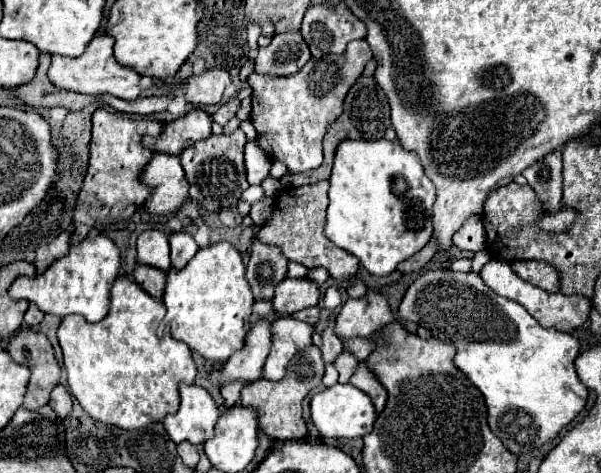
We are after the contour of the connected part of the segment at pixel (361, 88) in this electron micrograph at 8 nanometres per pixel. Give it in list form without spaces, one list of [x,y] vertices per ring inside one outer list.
[[[360,77],[356,81],[356,85],[348,91],[346,101],[344,101],[344,113],[336,119],[336,123],[330,125],[332,129],[328,129],[326,137],[324,137],[324,163],[318,169],[312,169],[308,173],[300,173],[300,175],[288,175],[288,181],[282,181],[284,187],[300,187],[300,185],[308,185],[308,183],[318,183],[322,179],[328,179],[332,173],[332,161],[334,161],[334,151],[338,147],[340,141],[344,139],[368,139],[368,141],[376,141],[384,137],[384,131],[390,127],[390,105],[386,101],[386,95],[382,93],[382,89],[378,87],[374,77]]]

